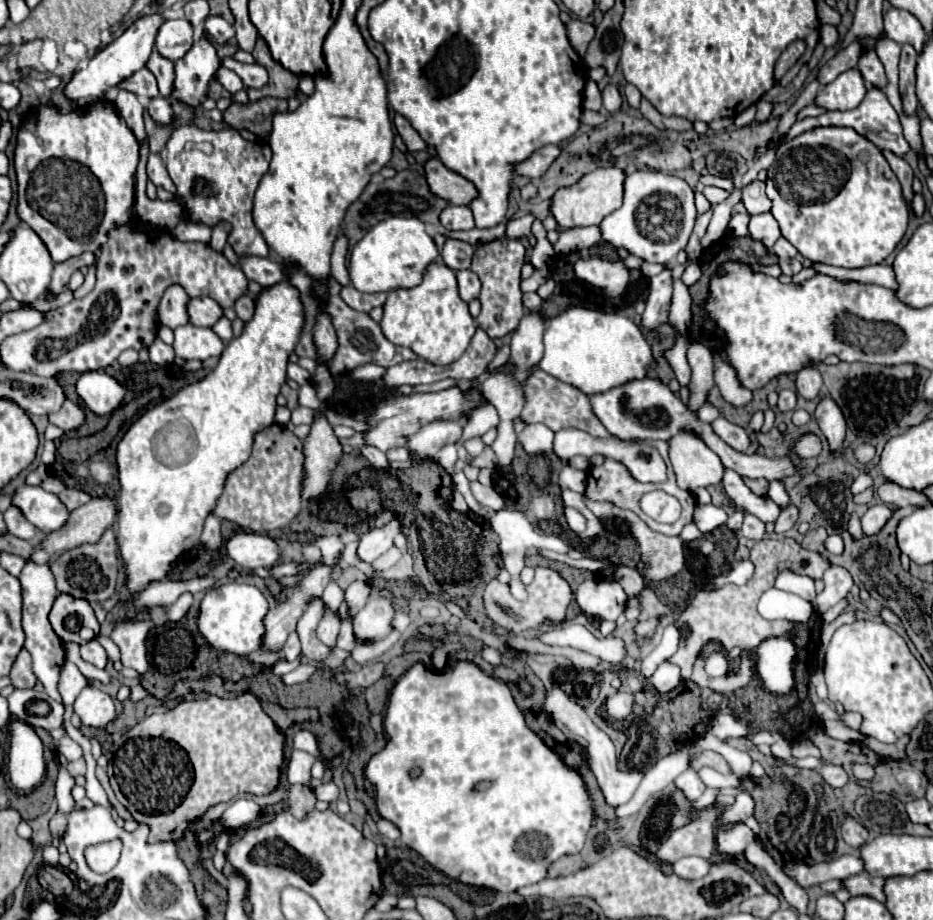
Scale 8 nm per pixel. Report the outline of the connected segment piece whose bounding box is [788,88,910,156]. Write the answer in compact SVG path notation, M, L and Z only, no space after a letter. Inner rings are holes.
M874 88L868 90L868 94L866 94L866 98L862 100L862 104L860 104L858 108L854 108L854 110L848 110L848 112L826 112L826 114L816 116L816 118L798 120L798 122L790 128L788 138L796 138L796 136L800 136L800 134L804 134L804 132L808 132L808 130L812 130L812 128L820 128L820 126L840 126L840 128L848 126L848 128L854 128L858 134L862 134L864 138L868 138L872 144L876 144L878 148L888 148L888 150L892 150L896 156L904 156L904 154L908 152L908 148L910 148L908 142L906 142L904 136L902 136L902 126L900 126L900 118L898 118L898 114L896 114L896 110L894 110L892 104L886 100L884 92L882 92L882 90L874 90ZM878 130L884 130L884 132L886 132L886 138L876 136Z

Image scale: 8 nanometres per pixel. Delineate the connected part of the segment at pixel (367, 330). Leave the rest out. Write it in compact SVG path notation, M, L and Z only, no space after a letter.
M334 278L328 280L328 290L330 290L330 298L326 302L326 312L330 314L332 322L334 322L334 328L338 332L338 352L330 364L330 370L334 374L340 374L340 372L350 372L352 368L356 366L362 366L362 364L378 364L382 368L388 368L388 366L394 366L398 362L404 362L404 360L410 360L410 358L416 358L416 354L408 348L402 348L402 346L394 346L390 340L384 338L382 330L380 330L380 324L374 322L368 314L364 312L356 312L352 310L346 302L342 302L338 290L342 286L338 282L334 282Z

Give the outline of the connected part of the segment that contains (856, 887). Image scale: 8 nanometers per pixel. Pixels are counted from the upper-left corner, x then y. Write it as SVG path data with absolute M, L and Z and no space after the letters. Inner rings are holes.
M868 872L850 876L850 878L844 880L844 886L852 896L870 896L870 898L876 898L878 902L882 902L882 904L886 902L884 884L886 884L884 878L874 878Z

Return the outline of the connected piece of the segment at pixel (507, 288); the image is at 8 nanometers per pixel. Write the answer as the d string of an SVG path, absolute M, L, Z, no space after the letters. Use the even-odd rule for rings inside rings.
M498 238L494 242L476 246L470 270L478 274L478 278L482 280L482 294L480 294L482 312L478 316L478 324L490 338L502 338L514 332L524 316L522 290L520 290L520 268L524 264L524 258L526 250L520 240Z

